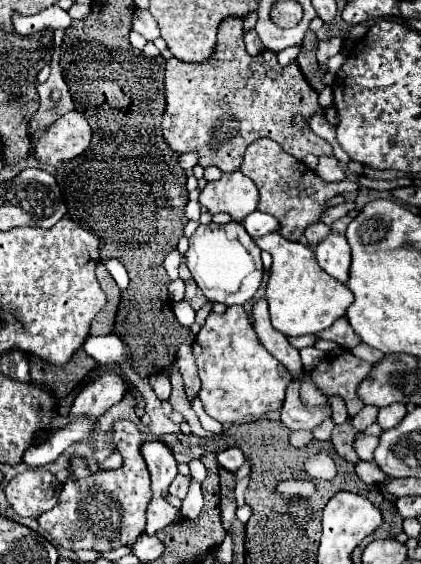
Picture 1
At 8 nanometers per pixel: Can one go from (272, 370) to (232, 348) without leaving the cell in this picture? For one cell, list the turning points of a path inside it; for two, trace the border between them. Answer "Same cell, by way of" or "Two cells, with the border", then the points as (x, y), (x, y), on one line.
Same cell, by way of (251, 363)

